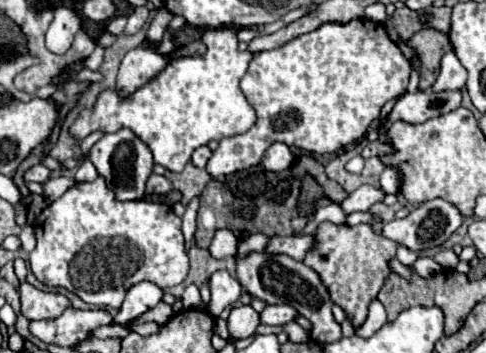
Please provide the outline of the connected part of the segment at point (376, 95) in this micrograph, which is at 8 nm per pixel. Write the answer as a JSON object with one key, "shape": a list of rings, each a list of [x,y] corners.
{"shape":[[[365,17],[353,19],[349,23],[323,23],[319,29],[299,35],[283,47],[261,51],[253,57],[247,73],[241,79],[241,91],[247,97],[249,105],[255,109],[257,121],[249,131],[221,139],[205,169],[213,179],[217,179],[219,175],[249,169],[257,165],[267,147],[277,141],[285,143],[287,147],[295,145],[319,155],[335,153],[345,145],[361,139],[367,133],[369,125],[379,117],[381,107],[407,91],[411,69],[413,63],[405,59],[401,49],[389,39],[385,25]]]}

